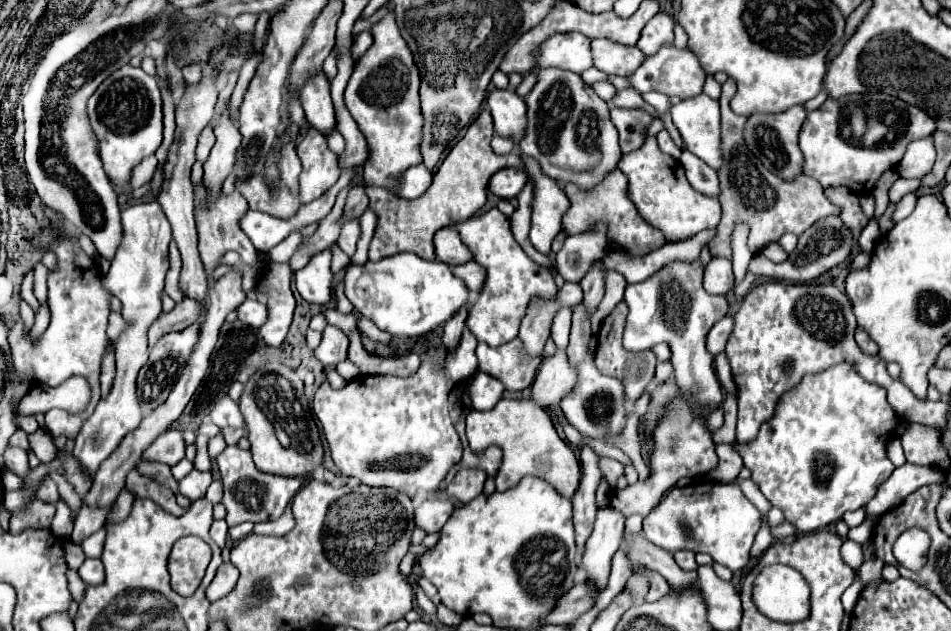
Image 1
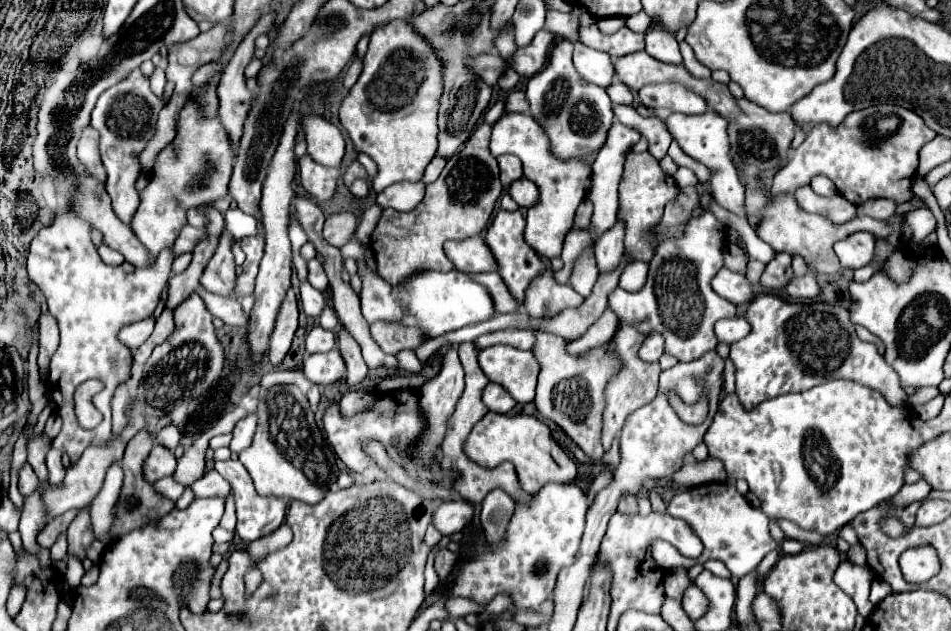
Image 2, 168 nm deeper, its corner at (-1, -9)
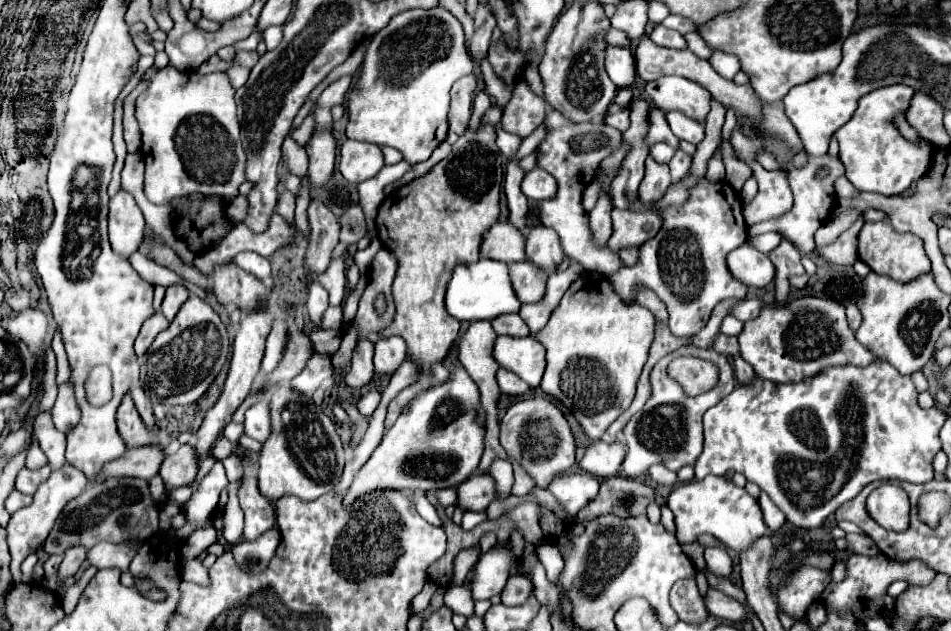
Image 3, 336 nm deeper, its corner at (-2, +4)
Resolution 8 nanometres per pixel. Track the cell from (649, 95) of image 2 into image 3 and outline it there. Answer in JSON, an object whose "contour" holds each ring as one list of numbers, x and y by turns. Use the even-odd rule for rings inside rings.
{"contour":[[664,76,654,82,646,84,646,96,662,110,680,110,688,114,690,118,696,118,698,122,706,120,706,114,710,112,710,94,700,84,676,78,676,76]]}

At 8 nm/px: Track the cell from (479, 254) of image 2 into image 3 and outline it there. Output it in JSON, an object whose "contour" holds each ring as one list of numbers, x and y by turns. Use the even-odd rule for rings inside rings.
{"contour":[[498,222,484,234,480,254,484,258,508,262,508,264,510,262,524,262,526,260,524,242,526,242,526,236,520,234,516,230,516,226,512,226,510,222,506,222,506,224]]}

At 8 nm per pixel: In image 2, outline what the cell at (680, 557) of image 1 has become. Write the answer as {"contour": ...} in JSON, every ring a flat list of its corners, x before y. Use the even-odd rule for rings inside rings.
{"contour":[[685,567,669,569,669,571,665,573,663,583,665,583,665,593,667,593,667,597,673,597,673,599,681,599,683,591,691,585,689,573,687,573]]}

